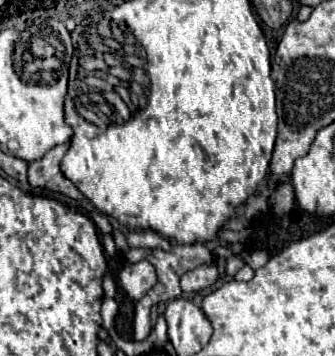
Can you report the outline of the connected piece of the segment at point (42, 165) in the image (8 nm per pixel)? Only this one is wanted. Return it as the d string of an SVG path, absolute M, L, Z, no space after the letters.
M57 145L43 159L29 163L29 185L41 187L41 189L51 189L51 191L57 191L71 199L81 201L83 199L81 191L59 169L59 163L65 153L67 153L67 145Z

